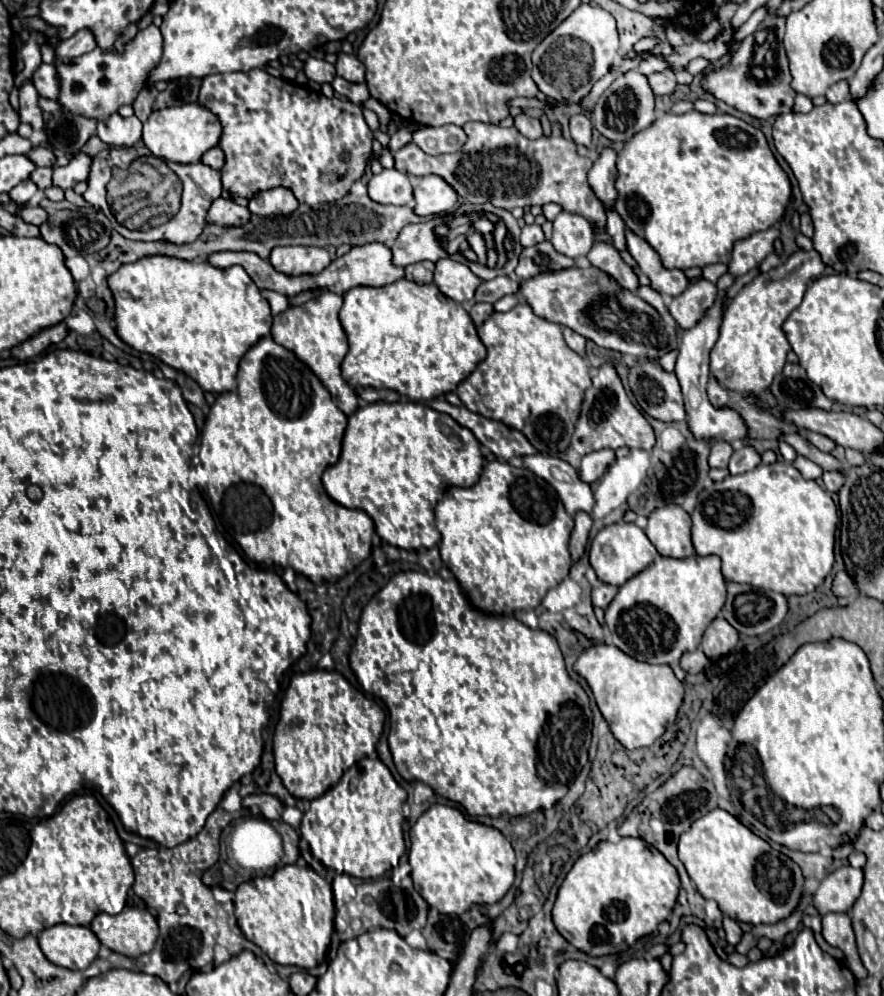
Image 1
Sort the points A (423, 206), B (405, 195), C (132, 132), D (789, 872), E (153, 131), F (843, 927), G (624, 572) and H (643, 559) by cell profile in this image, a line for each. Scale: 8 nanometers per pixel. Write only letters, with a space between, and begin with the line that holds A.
A
B
C
D
E
F
G H

